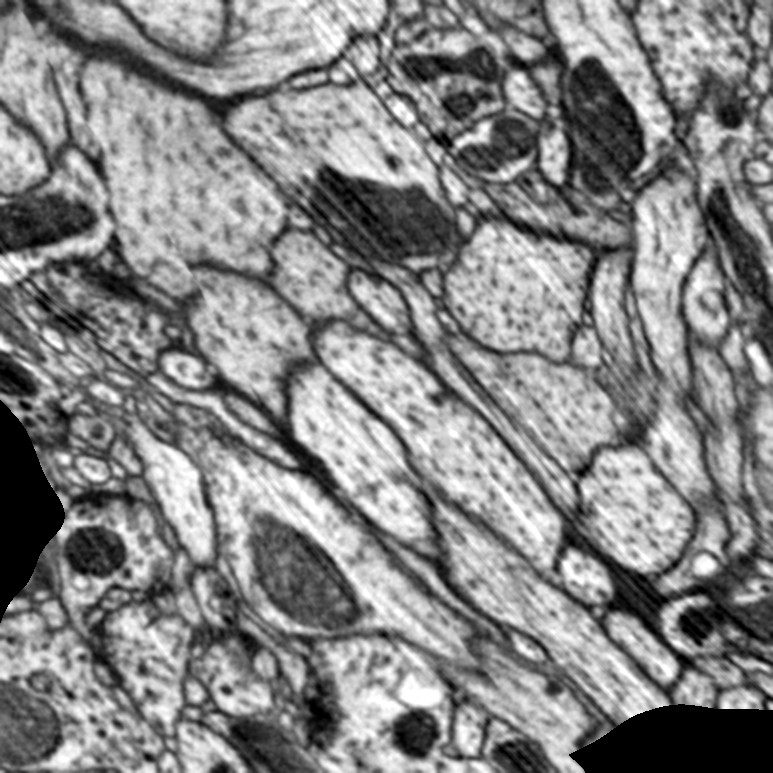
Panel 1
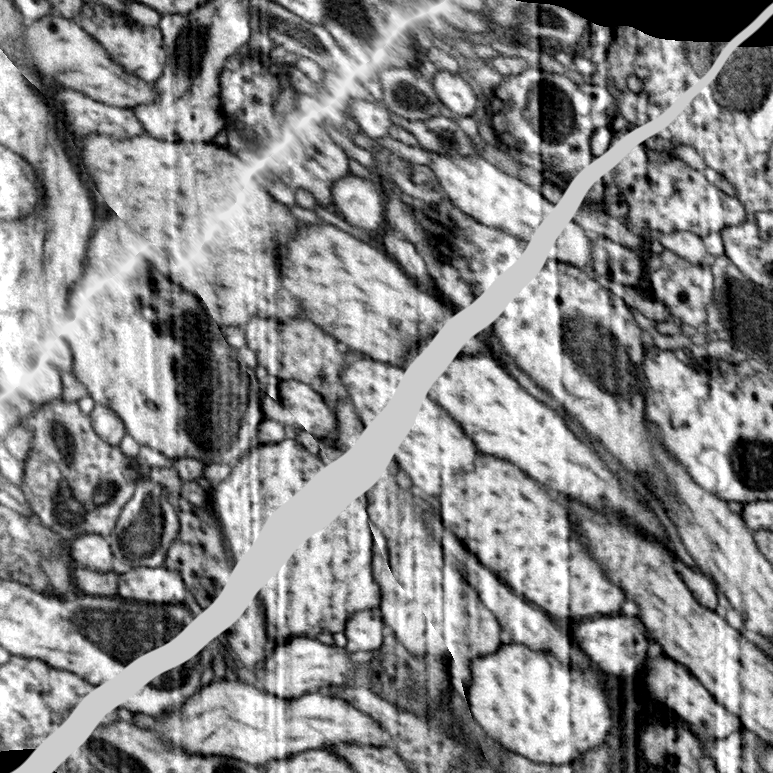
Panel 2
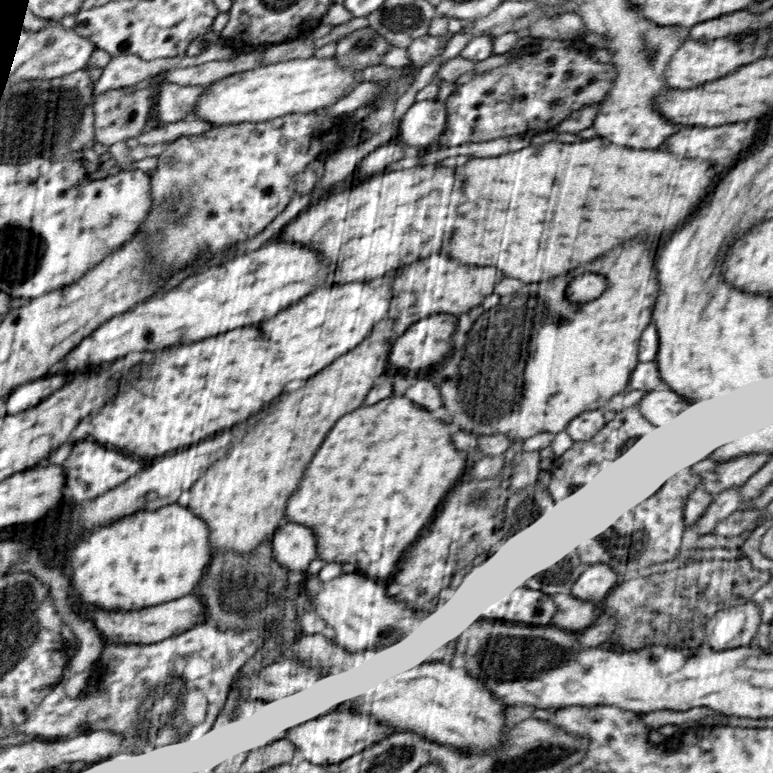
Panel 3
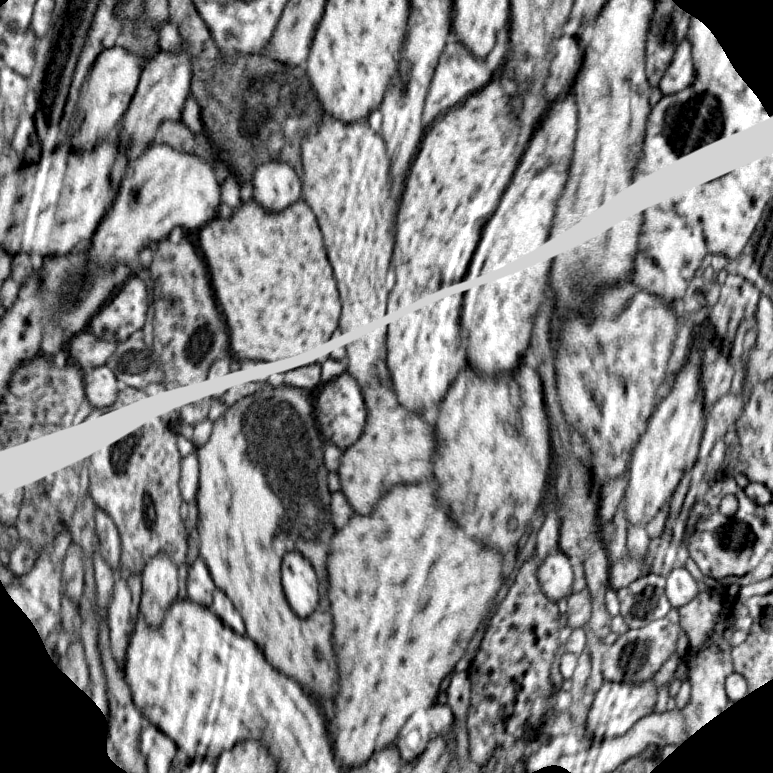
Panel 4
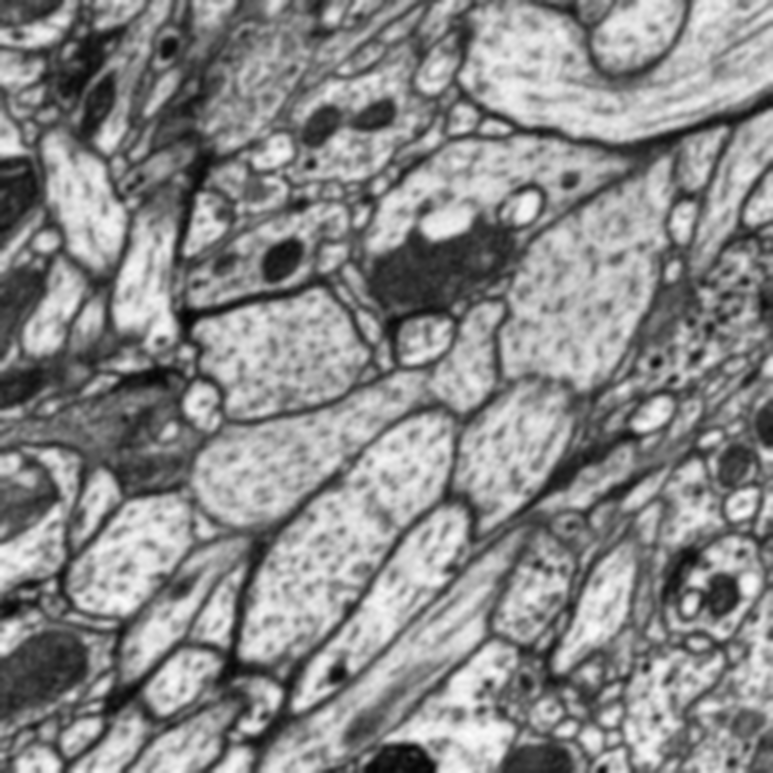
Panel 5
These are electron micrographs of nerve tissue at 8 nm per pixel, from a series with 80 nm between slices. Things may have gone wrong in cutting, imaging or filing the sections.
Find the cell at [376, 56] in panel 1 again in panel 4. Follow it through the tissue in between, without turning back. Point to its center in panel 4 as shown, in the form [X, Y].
[159, 581]

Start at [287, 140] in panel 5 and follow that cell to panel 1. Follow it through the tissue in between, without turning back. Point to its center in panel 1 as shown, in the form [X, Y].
[518, 88]

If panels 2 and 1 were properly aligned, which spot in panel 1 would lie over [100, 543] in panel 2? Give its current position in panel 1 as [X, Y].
[509, 100]

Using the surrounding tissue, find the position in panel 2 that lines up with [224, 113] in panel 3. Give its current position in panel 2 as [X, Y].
[580, 264]

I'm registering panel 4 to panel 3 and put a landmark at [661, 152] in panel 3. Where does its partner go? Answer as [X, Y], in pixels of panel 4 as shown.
[388, 745]

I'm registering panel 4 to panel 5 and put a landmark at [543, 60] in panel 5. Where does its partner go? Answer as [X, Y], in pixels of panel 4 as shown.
[216, 706]

